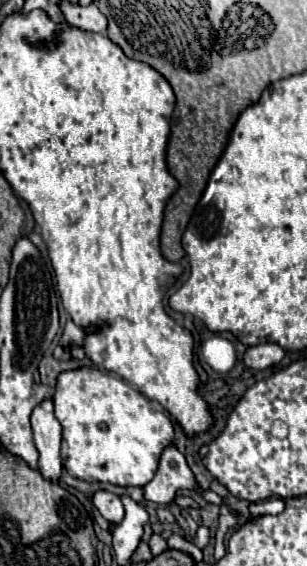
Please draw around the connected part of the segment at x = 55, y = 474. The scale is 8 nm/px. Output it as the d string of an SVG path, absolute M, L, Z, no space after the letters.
M46 400L40 406L36 406L32 414L32 430L34 430L34 444L40 454L38 462L40 474L50 482L58 482L62 476L62 460L60 460L62 426L54 416L52 400Z

